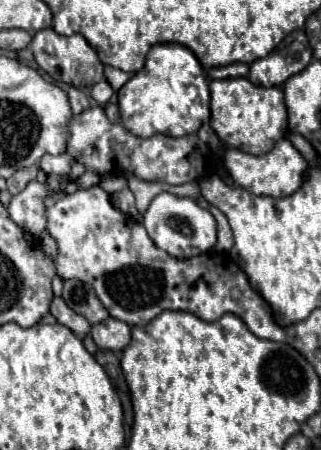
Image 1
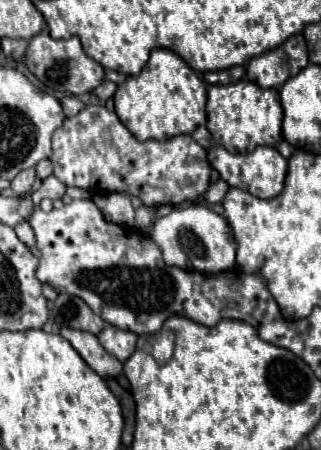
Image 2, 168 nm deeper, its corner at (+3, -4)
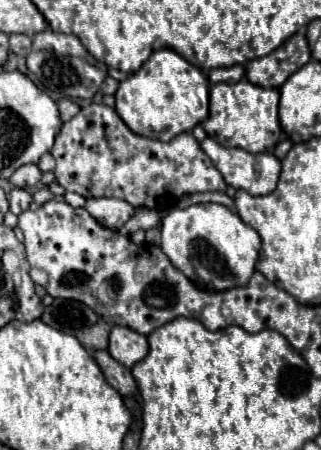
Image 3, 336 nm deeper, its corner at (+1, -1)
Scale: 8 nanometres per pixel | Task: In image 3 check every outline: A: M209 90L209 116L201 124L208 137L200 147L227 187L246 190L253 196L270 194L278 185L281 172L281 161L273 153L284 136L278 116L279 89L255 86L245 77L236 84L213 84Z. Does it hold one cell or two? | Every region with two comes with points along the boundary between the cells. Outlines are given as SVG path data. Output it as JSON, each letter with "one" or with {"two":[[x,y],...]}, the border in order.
{"A":{"two":[[208,137],[224,146],[241,147],[245,151],[253,153],[259,151],[272,153]]}}

